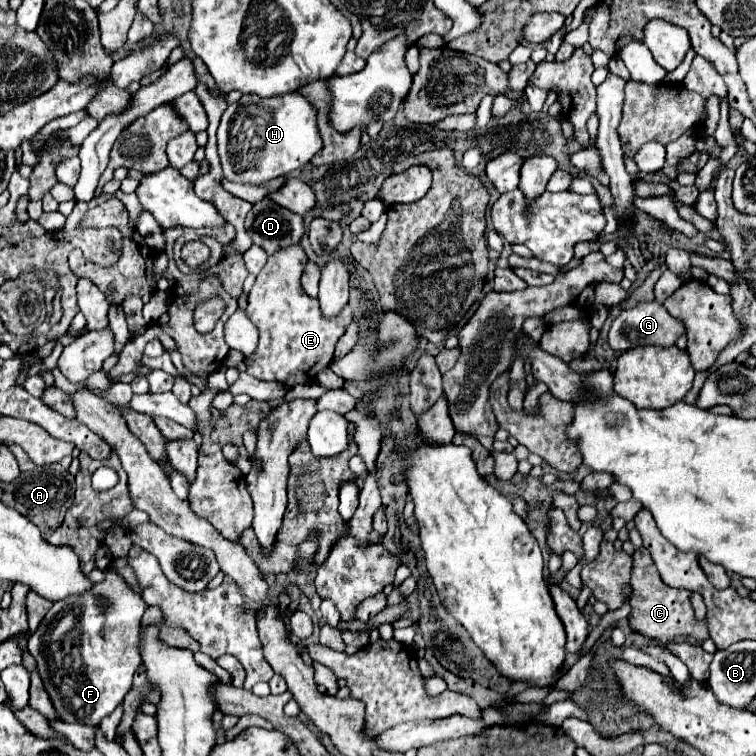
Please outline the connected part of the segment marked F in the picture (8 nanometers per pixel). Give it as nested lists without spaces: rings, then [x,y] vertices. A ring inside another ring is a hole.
[[[104,572],[106,580],[94,584],[90,592],[56,602],[42,618],[36,632],[30,634],[26,644],[28,652],[36,660],[44,688],[62,722],[92,726],[100,724],[104,716],[122,704],[140,666],[136,648],[138,628],[148,606],[116,572]],[[96,596],[102,596],[110,606],[100,608]],[[66,616],[74,616],[68,630],[64,624]]]

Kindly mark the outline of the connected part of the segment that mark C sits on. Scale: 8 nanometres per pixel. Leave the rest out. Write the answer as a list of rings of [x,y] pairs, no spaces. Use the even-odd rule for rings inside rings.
[[[638,548],[632,554],[632,598],[630,598],[630,606],[632,612],[628,616],[628,626],[632,628],[632,632],[638,632],[650,640],[660,642],[662,646],[674,640],[694,640],[694,642],[704,642],[708,638],[708,630],[704,622],[696,622],[694,620],[694,610],[692,610],[692,602],[690,602],[690,592],[682,590],[682,588],[670,588],[662,582],[654,560],[650,556],[650,552],[646,548]]]

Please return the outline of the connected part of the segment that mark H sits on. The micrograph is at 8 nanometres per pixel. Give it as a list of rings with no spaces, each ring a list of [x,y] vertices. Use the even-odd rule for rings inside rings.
[[[286,92],[272,98],[260,98],[254,94],[244,94],[238,102],[230,104],[220,118],[218,126],[218,156],[224,170],[224,176],[234,182],[262,184],[270,178],[288,174],[296,168],[302,168],[310,158],[322,148],[322,138],[316,124],[316,108],[300,92]]]

